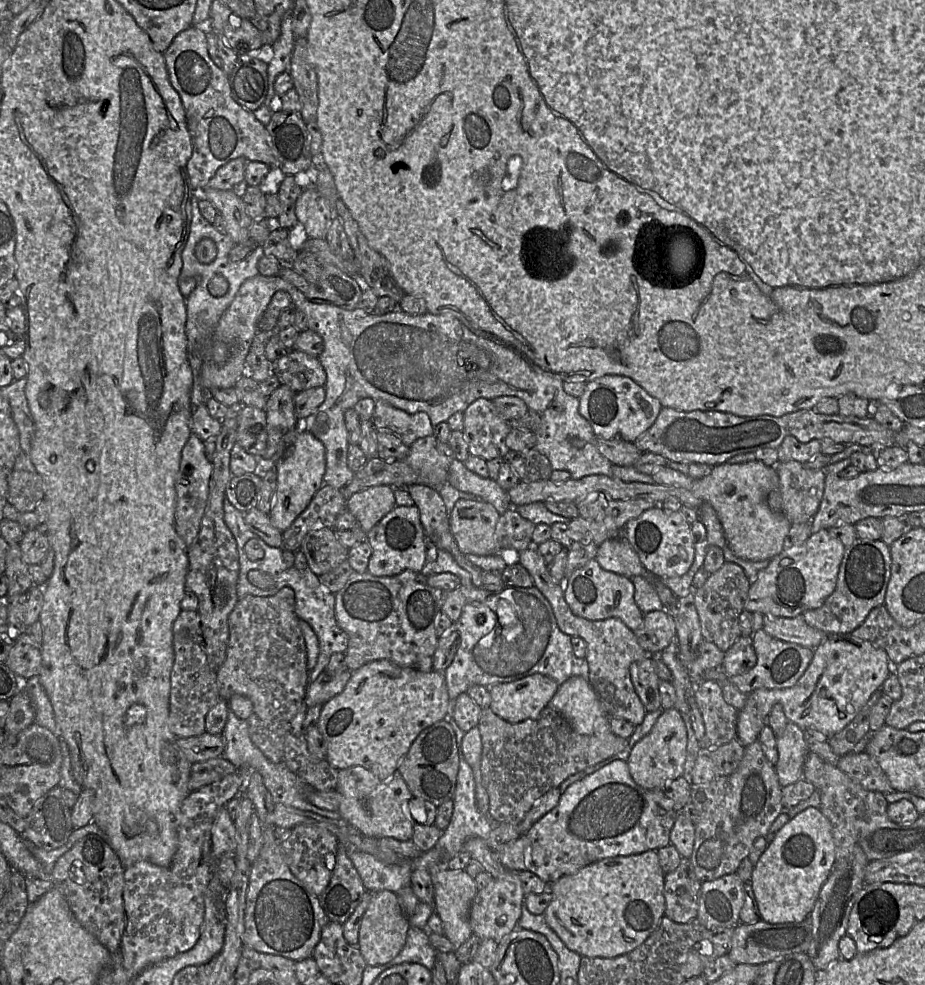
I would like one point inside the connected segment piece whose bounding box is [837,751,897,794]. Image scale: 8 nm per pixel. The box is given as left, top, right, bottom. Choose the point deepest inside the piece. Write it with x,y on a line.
861,767

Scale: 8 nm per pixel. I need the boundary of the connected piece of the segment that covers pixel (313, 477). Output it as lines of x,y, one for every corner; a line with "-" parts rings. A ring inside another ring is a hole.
298,426
283,437
283,454
276,463
276,491
271,512
271,524
284,532
305,510
316,492
324,485
326,452
323,443

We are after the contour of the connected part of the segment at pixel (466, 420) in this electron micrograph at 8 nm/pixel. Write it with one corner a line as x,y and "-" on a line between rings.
479,398
463,412
463,434
470,455
488,461
504,458
510,451
506,437
512,427
494,410
492,401

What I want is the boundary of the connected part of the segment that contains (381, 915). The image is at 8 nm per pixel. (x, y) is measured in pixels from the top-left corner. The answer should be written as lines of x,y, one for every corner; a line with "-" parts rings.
387,890
375,893
362,919
359,949
368,966
379,966
392,961
404,948
410,921
404,915
397,894

